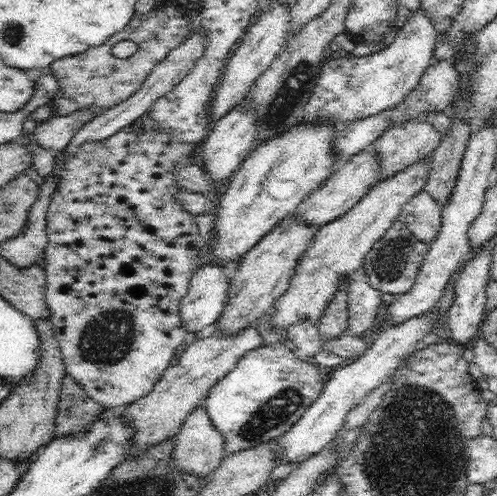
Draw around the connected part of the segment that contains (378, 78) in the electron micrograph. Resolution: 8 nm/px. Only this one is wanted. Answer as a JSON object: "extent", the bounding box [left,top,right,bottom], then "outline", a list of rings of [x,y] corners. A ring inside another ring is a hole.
{"extent":[303,6,438,125],"outline":[[[420,6],[414,12],[411,11],[411,17],[399,28],[394,41],[387,47],[383,46],[379,51],[366,56],[348,54],[322,63],[316,88],[303,108],[303,120],[305,122],[331,122],[336,125],[338,122],[352,122],[356,118],[366,118],[382,110],[393,109],[410,94],[411,90],[416,88],[416,84],[420,82],[420,76],[432,64],[438,35],[435,24]]]}

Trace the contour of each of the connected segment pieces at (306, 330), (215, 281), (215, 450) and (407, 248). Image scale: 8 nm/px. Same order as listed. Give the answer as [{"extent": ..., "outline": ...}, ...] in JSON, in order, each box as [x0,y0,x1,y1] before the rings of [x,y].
[{"extent":[285,322,323,364],"outline":[[[311,322],[292,324],[286,328],[285,336],[296,345],[295,353],[298,358],[316,364],[312,358],[318,351],[322,350],[323,340],[316,324]]]},{"extent":[179,262,230,333],"outline":[[[211,262],[202,264],[190,279],[189,290],[179,306],[179,313],[187,333],[198,332],[216,322],[230,294],[228,268]]]},{"extent":[172,407,226,478],"outline":[[[205,407],[195,408],[184,420],[180,433],[176,436],[172,464],[199,478],[210,478],[226,455],[224,436],[212,424]]]},{"extent":[358,220,428,296],"outline":[[[397,220],[386,234],[373,244],[358,270],[366,271],[372,289],[378,290],[381,294],[388,293],[394,296],[405,294],[415,284],[428,250],[428,244],[416,238],[402,222]]]}]

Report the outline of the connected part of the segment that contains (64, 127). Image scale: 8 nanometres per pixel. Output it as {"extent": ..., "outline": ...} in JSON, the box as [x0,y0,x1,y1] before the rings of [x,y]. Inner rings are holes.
{"extent":[31,106,99,152],"outline":[[[90,106],[90,108],[82,108],[78,112],[72,112],[68,116],[52,115],[36,125],[31,133],[31,138],[43,149],[62,152],[68,147],[68,143],[80,130],[80,127],[95,117],[98,112],[99,110],[95,106]]]}

